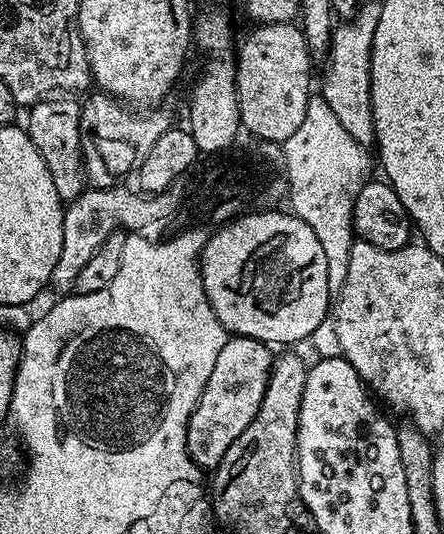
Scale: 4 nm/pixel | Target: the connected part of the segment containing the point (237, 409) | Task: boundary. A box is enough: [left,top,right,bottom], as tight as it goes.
[186,336,271,468]

